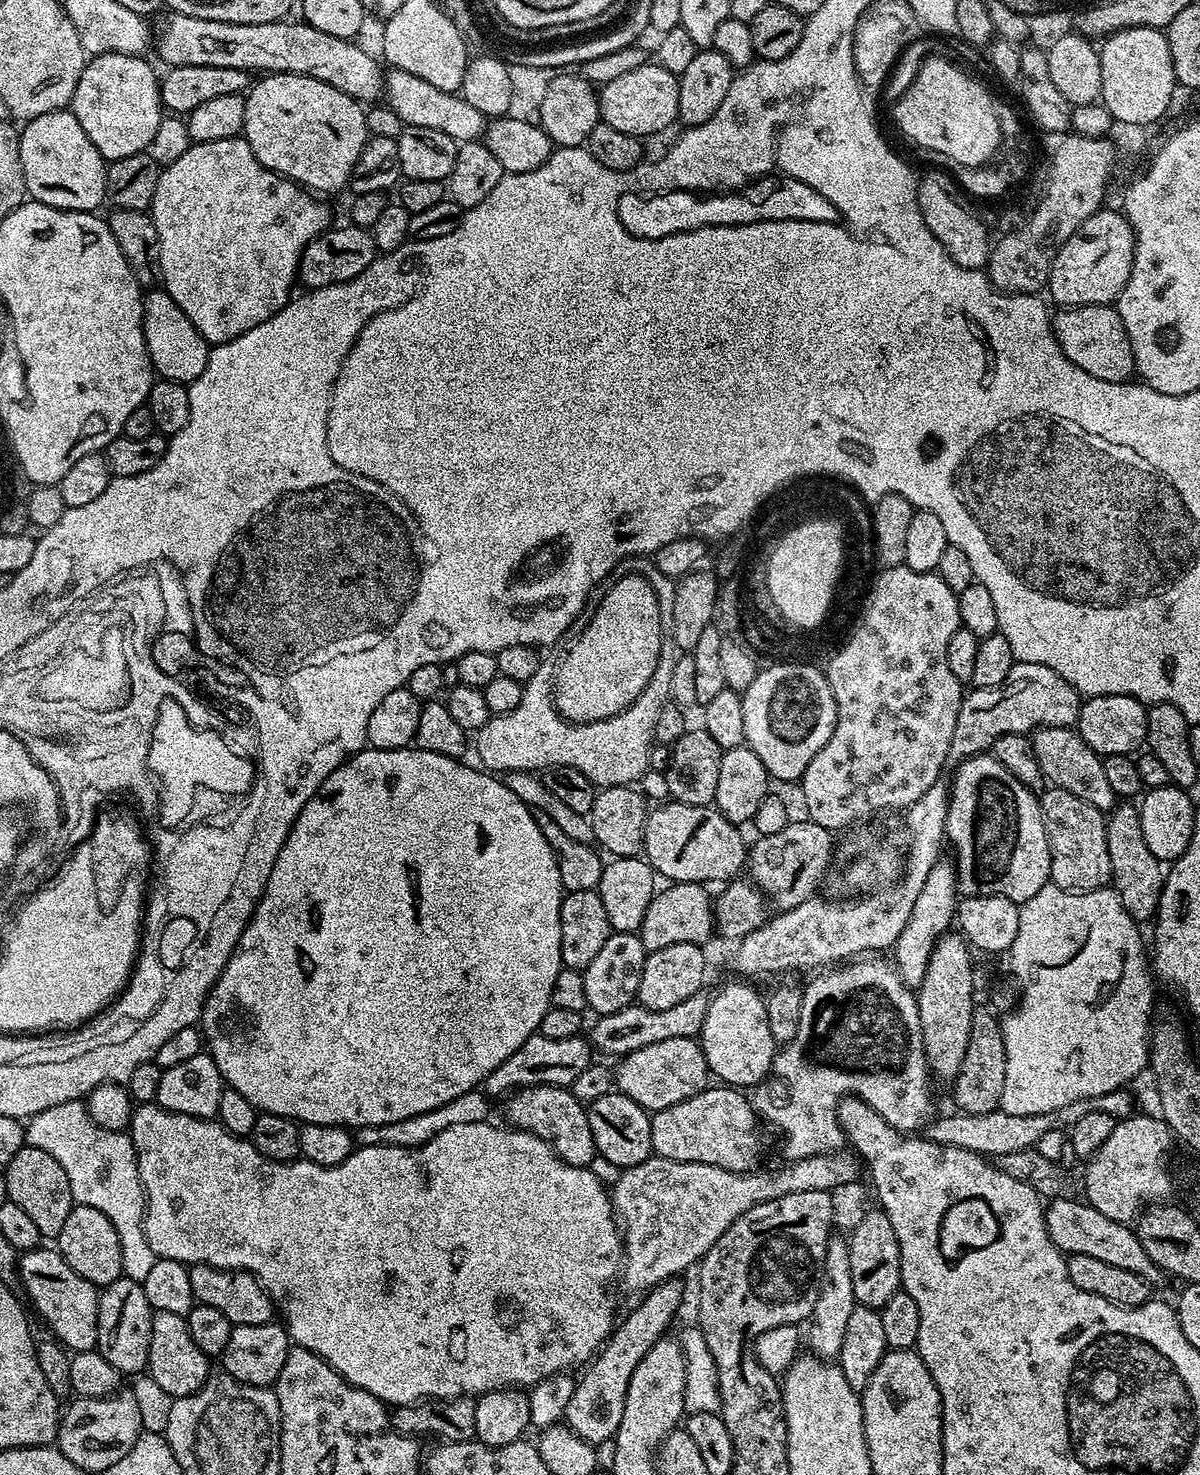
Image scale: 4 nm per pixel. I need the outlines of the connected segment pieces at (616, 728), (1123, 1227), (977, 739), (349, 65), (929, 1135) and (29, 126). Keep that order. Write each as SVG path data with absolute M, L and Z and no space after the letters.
M661 658L646 690L642 690L642 694L638 694L637 700L626 710L598 722L574 724L565 720L556 709L553 674L535 672L523 681L522 702L518 702L517 708L510 710L510 714L492 715L480 727L474 740L474 752L476 748L481 762L485 764L481 765L496 774L574 766L600 788L635 785L649 771L648 755L654 743L654 722L658 722L662 706L672 699L671 674L672 660Z
M1053 1199L1047 1205L1044 1214L1044 1225L1048 1228L1050 1238L1058 1250L1073 1256L1074 1254L1090 1254L1090 1258L1099 1258L1102 1262L1110 1262L1110 1266L1122 1266L1122 1270L1130 1270L1156 1286L1162 1279L1160 1268L1142 1250L1142 1242L1128 1224L1119 1224L1114 1218L1106 1218L1106 1214L1098 1214L1087 1202L1075 1200Z
M1017 662L1013 664L1010 674L1006 674L1006 682L989 688L972 688L965 695L958 706L958 722L954 726L954 735L950 737L949 761L959 762L969 756L985 755L992 744L1006 734L1028 734L1039 729L1041 725L1045 728L1071 729L1080 717L1081 703L1082 697L1076 687L1066 682L1062 674L1050 670L1050 666L1038 666L1038 662Z
M169 11L160 24L160 37L155 37L154 48L160 51L165 65L178 66L230 66L260 74L293 72L299 76L318 78L342 94L361 102L376 102L385 95L381 61L359 48L352 40L343 40L326 34L306 22L288 24L287 19L261 24L235 24L214 22L206 18L190 18L181 12Z
M1079 1099L1069 1105L1060 1106L1058 1110L1040 1115L1010 1115L1003 1109L996 1109L990 1114L966 1115L953 1112L948 1116L939 1116L929 1121L924 1128L925 1139L935 1144L954 1146L967 1152L976 1152L988 1158L997 1158L1008 1153L1035 1147L1038 1140L1052 1129L1071 1129L1090 1110L1090 1102Z
M61 110L42 114L38 118L27 121L20 132L20 157L22 158L22 174L26 178L28 196L37 204L64 208L68 212L97 211L96 207L105 203L104 187L106 178L104 169L106 161L104 156L86 138L86 130L82 130L82 122L70 110Z

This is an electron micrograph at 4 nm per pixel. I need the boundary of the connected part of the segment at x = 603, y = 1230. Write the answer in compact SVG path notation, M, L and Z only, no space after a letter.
M153 1102L153 1103L150 1103L150 1104L142 1104L142 1105L139 1105L139 1107L137 1107L137 1108L136 1108L136 1109L135 1109L135 1111L133 1111L133 1113L132 1113L132 1119L131 1119L131 1125L130 1125L130 1135L131 1135L131 1138L132 1138L132 1145L133 1145L133 1146L134 1146L134 1150L135 1150L135 1151L136 1151L136 1161L137 1161L137 1162L138 1162L138 1174L139 1174L139 1175L140 1175L140 1181L141 1181L141 1182L142 1182L142 1186L143 1186L143 1187L144 1187L144 1203L145 1203L145 1205L146 1205L146 1211L145 1211L145 1213L144 1213L144 1233L145 1233L145 1234L146 1234L146 1240L147 1240L147 1241L148 1241L148 1242L150 1242L150 1250L154 1250L154 1254L155 1254L155 1255L156 1255L156 1256L157 1256L157 1258L159 1258L159 1259L161 1259L161 1260L177 1260L177 1261L178 1261L178 1262L182 1262L182 1263L183 1263L183 1264L187 1264L187 1265L189 1265L189 1266L191 1266L191 1265L194 1265L194 1264L209 1264L209 1266L211 1266L211 1268L218 1268L218 1269L221 1269L221 1270L239 1270L239 1271L242 1271L242 1272L249 1272L249 1273L250 1273L250 1274L251 1274L251 1276L254 1276L254 1277L255 1277L255 1278L256 1278L256 1280L257 1280L257 1282L258 1282L258 1283L259 1283L259 1284L261 1284L261 1285L262 1285L262 1287L263 1287L263 1288L264 1288L264 1290L265 1290L265 1292L267 1292L267 1293L268 1293L268 1295L269 1295L269 1296L271 1296L271 1298L272 1298L272 1303L273 1303L273 1305L275 1305L275 1307L276 1307L276 1308L277 1308L277 1309L278 1309L278 1312L279 1312L279 1315L280 1315L280 1312L281 1312L281 1314L282 1314L282 1315L284 1315L284 1317L282 1317L282 1323L283 1323L283 1325L284 1325L284 1327L285 1327L285 1328L287 1328L287 1330L288 1330L288 1334L289 1334L289 1337L290 1337L290 1340L291 1340L291 1343L292 1343L292 1344L293 1344L293 1345L296 1345L296 1346L299 1346L299 1347L301 1347L301 1348L305 1348L305 1349L306 1349L306 1350L310 1350L310 1351L311 1351L311 1352L313 1352L313 1353L314 1353L314 1354L318 1354L318 1355L319 1355L319 1356L321 1356L321 1357L322 1357L322 1359L324 1359L324 1360L325 1360L325 1362L326 1362L326 1363L328 1363L328 1365L330 1365L330 1366L331 1366L331 1368L333 1368L333 1370L334 1370L334 1371L335 1371L335 1372L337 1372L337 1374L339 1374L339 1375L340 1375L340 1376L341 1376L341 1378L343 1378L343 1380L349 1380L349 1381L350 1381L350 1382L351 1382L351 1384L353 1384L353 1385L354 1385L354 1386L358 1386L358 1387L359 1387L359 1388L361 1388L361 1389L362 1389L362 1390L366 1390L366 1391L367 1391L367 1392L369 1392L369 1393L370 1393L370 1394L374 1394L374 1395L375 1395L375 1396L377 1396L377 1397L378 1397L378 1399L379 1399L379 1400L383 1400L383 1401L384 1401L384 1403L385 1403L385 1405L388 1405L388 1406L393 1406L393 1405L392 1405L392 1404L412 1404L412 1403L414 1403L414 1402L415 1402L415 1400L420 1400L420 1401L419 1401L419 1402L427 1402L427 1401L429 1401L429 1400L431 1400L431 1399L433 1399L433 1398L435 1398L435 1399L438 1399L438 1400L451 1400L451 1399L452 1399L452 1397L454 1397L454 1396L471 1396L471 1397L473 1397L473 1398L479 1398L479 1397L481 1397L481 1396L483 1396L483 1395L484 1395L484 1393L486 1393L486 1392L492 1392L492 1391L494 1391L494 1390L495 1390L495 1389L496 1389L496 1388L519 1388L519 1389L521 1389L521 1390L524 1390L524 1389L527 1389L527 1388L528 1388L528 1387L529 1387L529 1386L531 1386L531 1385L534 1385L534 1384L537 1384L537 1383L538 1383L538 1382L542 1382L542 1381L543 1381L543 1380L545 1380L545 1379L546 1379L546 1378L550 1378L550 1377L551 1377L551 1376L555 1376L555 1375L557 1375L557 1374L564 1374L564 1373L567 1373L567 1372L568 1372L568 1371L569 1371L569 1370L572 1370L572 1369L568 1369L568 1368L576 1368L576 1367L577 1367L577 1368L576 1368L576 1369L579 1369L579 1368L580 1368L580 1367L581 1367L581 1366L584 1366L584 1365L587 1365L587 1364L588 1364L588 1363L589 1363L589 1361L591 1361L591 1359L592 1359L592 1357L593 1357L593 1356L595 1356L595 1355L596 1355L596 1353L597 1353L597 1352L599 1352L599 1351L600 1351L600 1349L601 1349L601 1348L603 1348L603 1346L604 1346L604 1344L605 1344L605 1342L607 1342L607 1340L608 1340L608 1336L609 1336L609 1335L611 1335L611 1333L612 1333L612 1330L613 1330L613 1327L614 1327L614 1325L615 1325L615 1324L616 1324L616 1323L617 1323L617 1320L618 1320L618 1315L617 1315L617 1316L616 1316L616 1312L615 1312L615 1310L614 1310L614 1309L612 1309L612 1296L611 1296L611 1294L610 1294L610 1293L608 1293L608 1287L610 1287L610 1286L611 1286L611 1284L612 1284L612 1279L614 1279L614 1278L615 1278L615 1276L616 1276L616 1279L617 1279L617 1276L618 1276L618 1273L619 1273L619 1272L620 1272L620 1271L621 1271L621 1268L622 1268L622 1232L621 1232L621 1229L620 1229L620 1228L619 1228L619 1227L618 1227L618 1221L617 1221L617 1219L616 1219L616 1217L615 1217L615 1215L614 1215L614 1213L613 1213L613 1210L612 1210L612 1197L611 1197L611 1195L610 1195L610 1192L609 1192L609 1189L608 1189L608 1188L607 1188L607 1187L606 1187L606 1184L605 1184L605 1188L604 1188L604 1184L603 1184L603 1182L602 1182L602 1181L600 1181L600 1180L599 1180L599 1178L598 1178L598 1177L596 1177L596 1176L595 1176L595 1174L594 1174L594 1173L592 1173L592 1171L593 1171L593 1169L592 1169L592 1168L591 1168L591 1167L587 1167L587 1168L579 1168L579 1167L578 1167L578 1166L570 1166L570 1165L569 1165L569 1164L567 1164L567 1162L566 1162L566 1161L565 1161L565 1160L562 1160L562 1159L560 1159L560 1157L559 1157L559 1156L557 1156L557 1155L556 1155L556 1153L555 1153L555 1151L554 1151L554 1149L553 1149L553 1147L552 1147L552 1145L551 1145L551 1144L549 1144L549 1143L548 1143L548 1141L547 1141L547 1140L543 1140L543 1139L542 1139L542 1138L538 1138L538 1137L537 1137L537 1136L535 1136L535 1135L534 1135L534 1134L530 1134L530 1133L529 1133L529 1132L523 1132L523 1131L522 1131L522 1130L521 1130L521 1129L520 1129L520 1128L513 1128L513 1127L511 1127L511 1126L503 1126L503 1127L504 1127L504 1128L499 1128L499 1126L498 1126L498 1125L496 1125L496 1124L492 1124L492 1123L493 1123L493 1122L489 1122L489 1121L488 1121L488 1120L483 1120L483 1121L482 1121L482 1122L462 1122L462 1123L461 1123L461 1124L459 1124L459 1125L458 1125L458 1126L446 1126L446 1130L442 1130L442 1134L434 1134L434 1138L430 1138L430 1142L426 1142L426 1143L425 1143L425 1144L424 1144L424 1145L423 1145L423 1146L422 1146L422 1147L421 1147L421 1148L399 1148L399 1147L398 1147L398 1146L394 1146L394 1145L393 1145L393 1144L377 1144L377 1143L375 1143L375 1142L368 1142L368 1145L366 1145L366 1146L365 1146L365 1148L360 1148L360 1147L357 1147L357 1148L356 1148L356 1149L355 1149L355 1150L353 1150L353 1152L351 1152L351 1154L349 1154L349 1155L348 1155L348 1156L347 1156L347 1158L346 1158L346 1159L345 1159L345 1160L344 1160L344 1161L342 1161L342 1162L341 1162L341 1164L339 1164L339 1165L338 1165L338 1166L330 1166L330 1167L329 1167L329 1168L327 1168L327 1167L326 1167L326 1166L318 1166L318 1165L317 1165L317 1164L315 1164L315 1163L314 1163L314 1162L310 1162L310 1161L309 1161L309 1160L305 1160L305 1159L303 1159L303 1158L297 1158L297 1159L294 1159L294 1160L271 1160L271 1159L270 1159L270 1158L266 1158L266 1157L265 1157L265 1156L263 1156L263 1155L262 1155L262 1153L261 1153L261 1152L260 1152L260 1151L259 1151L259 1150L257 1150L257 1149L256 1149L256 1148L255 1148L255 1146L254 1146L254 1145L253 1145L253 1144L252 1144L252 1141L251 1141L251 1139L248 1139L248 1138L241 1138L241 1137L239 1137L239 1136L236 1136L236 1135L234 1135L234 1134L233 1134L233 1132L231 1132L231 1131L230 1131L230 1130L226 1130L226 1129L225 1129L225 1128L224 1128L224 1126L223 1126L223 1124L221 1124L221 1123L219 1123L219 1122L217 1122L217 1121L216 1121L216 1120L215 1120L215 1119L210 1119L210 1120L203 1120L203 1119L202 1119L202 1118L194 1118L194 1117L193 1117L193 1116L187 1116L187 1115L186 1115L186 1114L174 1114L174 1113L173 1113L173 1112L171 1112L171 1111L170 1111L170 1110L166 1110L166 1109L165 1109L165 1108L161 1108L161 1107L160 1107L160 1105L159 1105L159 1104L157 1104L157 1103L155 1103L155 1102Z

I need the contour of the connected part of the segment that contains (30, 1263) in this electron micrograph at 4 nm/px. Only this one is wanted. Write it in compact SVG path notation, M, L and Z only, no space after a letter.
M41 1246L35 1248L32 1252L23 1253L18 1260L18 1284L24 1287L24 1292L28 1295L27 1303L32 1303L31 1311L44 1319L45 1324L52 1332L51 1335L59 1340L65 1348L72 1352L90 1352L95 1349L96 1339L98 1338L98 1302L100 1301L100 1292L97 1285L86 1282L82 1274L74 1274L70 1266L60 1256L52 1246Z

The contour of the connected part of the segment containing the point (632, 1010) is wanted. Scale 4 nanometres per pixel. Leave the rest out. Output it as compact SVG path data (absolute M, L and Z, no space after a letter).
M701 990L690 994L690 998L678 1002L678 1006L669 1006L666 1010L650 1010L640 1003L633 1002L627 1008L614 1014L599 1017L592 1028L590 1043L597 1053L605 1052L608 1056L619 1058L634 1050L642 1050L642 1046L654 1046L654 1042L666 1042L666 1038L699 1037L704 1019L708 1013L709 993Z

